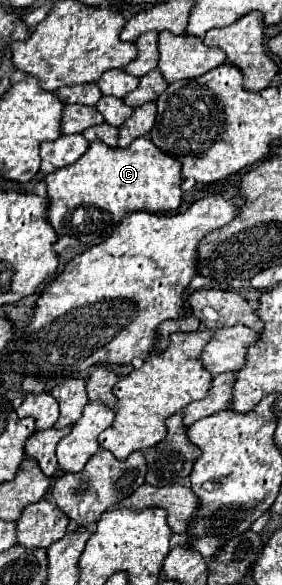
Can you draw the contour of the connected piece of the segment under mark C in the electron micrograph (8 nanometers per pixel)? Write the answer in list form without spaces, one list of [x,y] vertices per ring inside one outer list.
[[[138,137],[126,149],[110,149],[100,141],[92,143],[88,151],[74,163],[62,169],[56,169],[52,175],[44,177],[48,185],[50,209],[48,221],[56,229],[58,235],[80,237],[80,241],[96,245],[102,243],[110,233],[120,225],[122,217],[134,211],[150,211],[150,213],[168,213],[176,211],[182,203],[182,167],[174,157],[162,153],[148,137]]]

